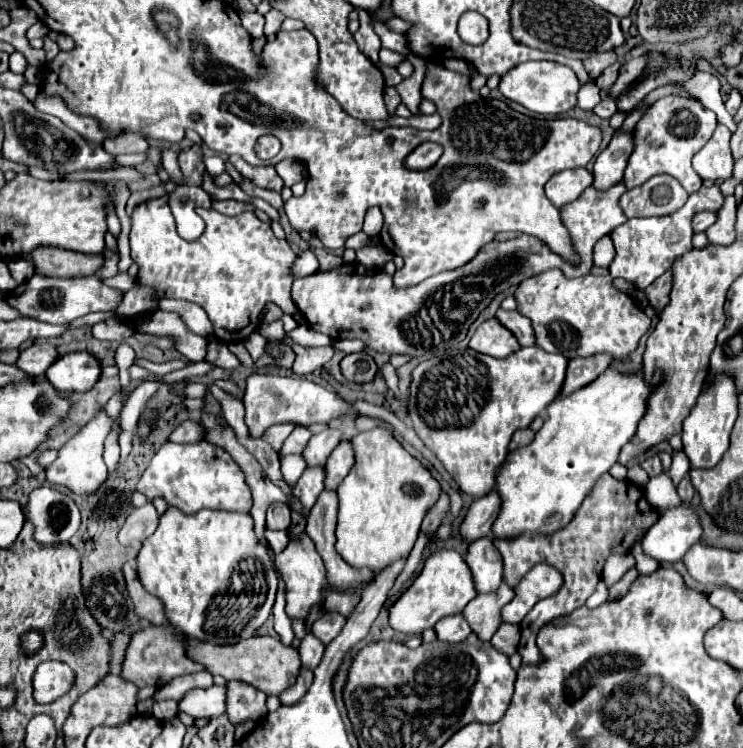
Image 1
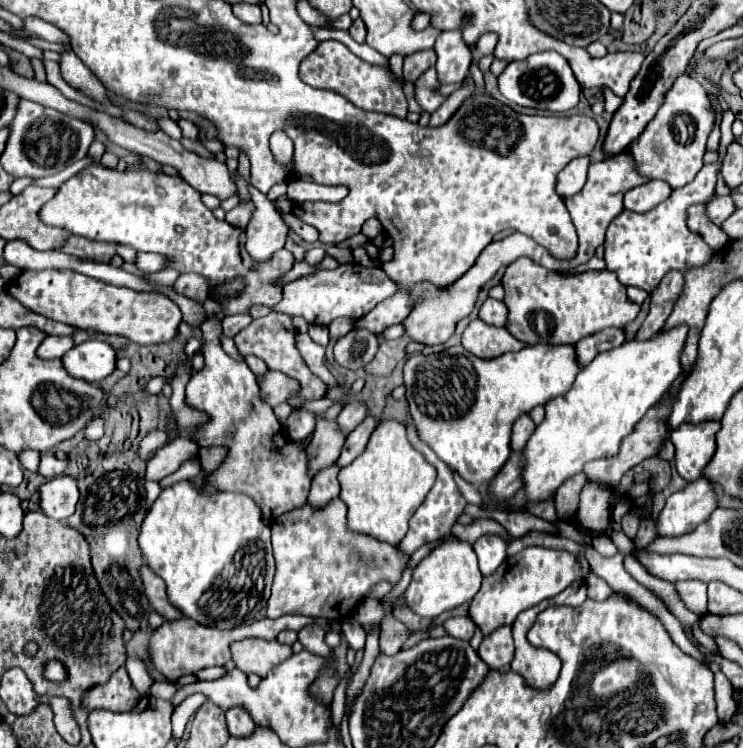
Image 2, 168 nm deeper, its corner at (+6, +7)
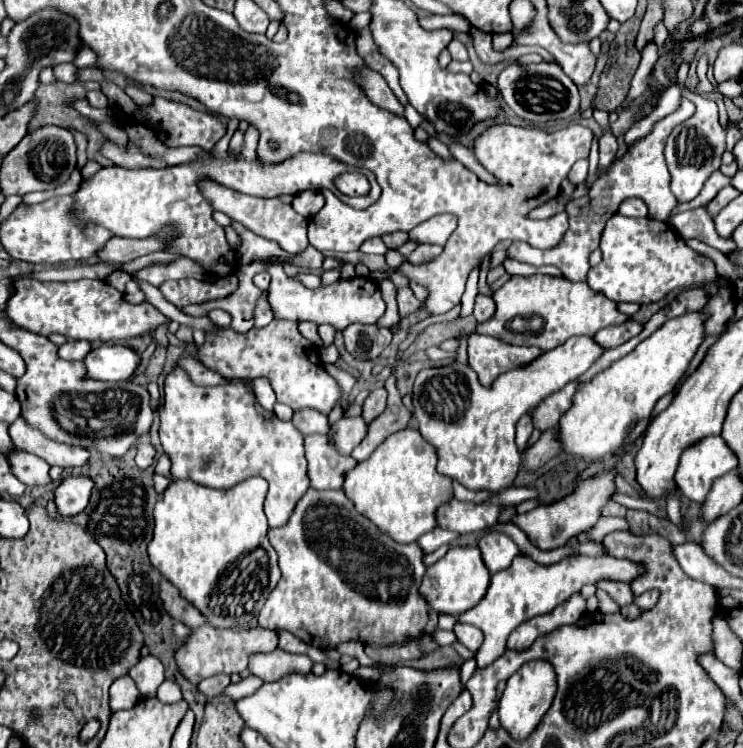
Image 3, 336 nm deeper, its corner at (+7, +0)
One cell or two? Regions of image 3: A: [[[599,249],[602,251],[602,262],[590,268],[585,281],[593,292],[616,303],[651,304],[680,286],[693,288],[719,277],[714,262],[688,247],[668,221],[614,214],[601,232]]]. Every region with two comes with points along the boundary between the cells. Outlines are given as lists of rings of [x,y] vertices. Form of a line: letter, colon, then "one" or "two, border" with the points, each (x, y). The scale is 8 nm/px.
A: one

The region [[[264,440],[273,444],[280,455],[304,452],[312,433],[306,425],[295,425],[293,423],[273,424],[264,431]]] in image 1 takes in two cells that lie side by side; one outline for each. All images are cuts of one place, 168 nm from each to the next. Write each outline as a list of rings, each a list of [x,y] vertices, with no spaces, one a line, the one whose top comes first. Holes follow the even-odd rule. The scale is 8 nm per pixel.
[[[279,423],[273,424],[270,428],[264,431],[264,440],[269,442],[269,444],[273,444],[275,448],[277,448],[277,452],[280,452],[282,449],[283,443],[285,443],[285,439],[288,438],[289,434],[293,431],[295,424],[293,423]]]
[[[295,425],[294,428],[288,438],[285,439],[280,455],[304,452],[307,443],[312,438],[312,433],[306,425]]]

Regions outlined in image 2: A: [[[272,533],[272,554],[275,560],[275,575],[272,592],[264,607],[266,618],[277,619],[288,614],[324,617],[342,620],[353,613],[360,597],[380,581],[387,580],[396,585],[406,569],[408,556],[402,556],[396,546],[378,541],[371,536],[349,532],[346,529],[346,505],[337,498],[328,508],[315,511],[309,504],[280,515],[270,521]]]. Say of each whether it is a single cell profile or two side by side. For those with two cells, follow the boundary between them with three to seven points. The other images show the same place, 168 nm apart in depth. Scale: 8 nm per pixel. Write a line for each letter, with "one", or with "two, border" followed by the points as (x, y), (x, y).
A: one

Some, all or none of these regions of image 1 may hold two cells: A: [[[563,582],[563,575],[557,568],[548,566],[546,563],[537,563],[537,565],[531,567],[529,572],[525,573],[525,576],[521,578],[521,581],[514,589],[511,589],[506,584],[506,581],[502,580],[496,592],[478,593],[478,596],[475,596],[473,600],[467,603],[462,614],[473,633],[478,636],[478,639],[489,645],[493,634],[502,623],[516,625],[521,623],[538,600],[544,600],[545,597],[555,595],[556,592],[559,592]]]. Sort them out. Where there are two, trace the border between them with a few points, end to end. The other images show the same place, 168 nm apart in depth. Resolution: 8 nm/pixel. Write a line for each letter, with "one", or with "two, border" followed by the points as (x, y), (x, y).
A: two, border (514, 589), (513, 596), (500, 610), (502, 622)

